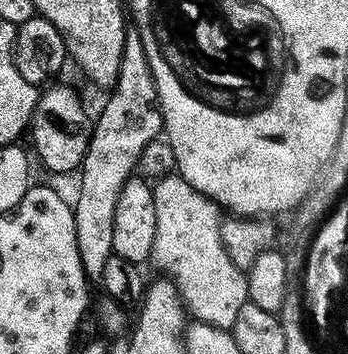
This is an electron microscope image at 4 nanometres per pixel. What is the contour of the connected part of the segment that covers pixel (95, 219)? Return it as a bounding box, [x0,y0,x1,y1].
[74,28,162,280]

